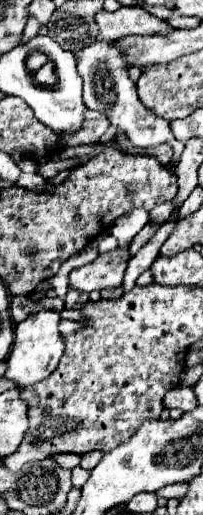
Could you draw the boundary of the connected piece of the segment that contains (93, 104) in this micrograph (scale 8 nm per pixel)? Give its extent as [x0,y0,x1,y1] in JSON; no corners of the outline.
[74,41,174,147]

